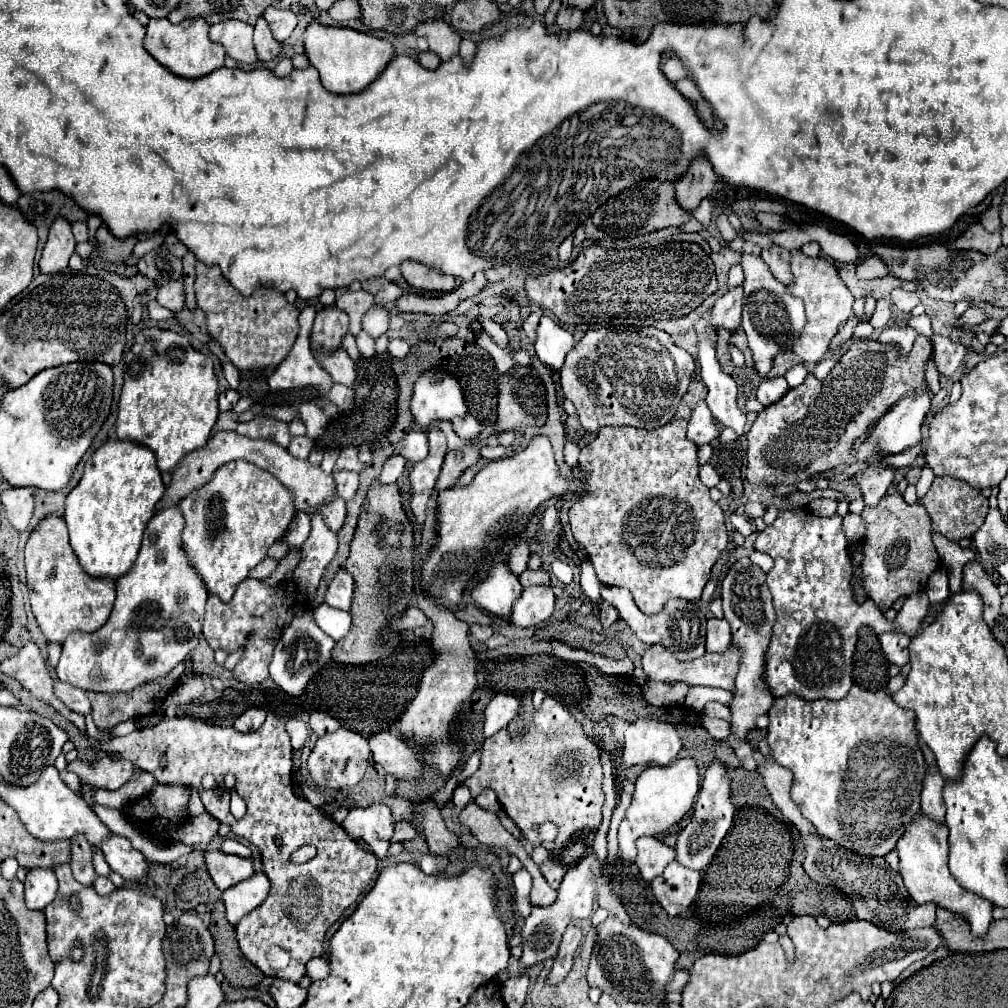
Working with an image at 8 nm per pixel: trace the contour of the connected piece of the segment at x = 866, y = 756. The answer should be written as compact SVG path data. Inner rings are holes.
M857 684L837 702L809 702L795 694L775 700L769 712L769 748L775 762L793 772L793 800L821 836L865 856L885 856L895 850L895 844L903 836L905 828L921 812L919 798L927 770L913 718L915 714L899 708L887 692L871 692Z

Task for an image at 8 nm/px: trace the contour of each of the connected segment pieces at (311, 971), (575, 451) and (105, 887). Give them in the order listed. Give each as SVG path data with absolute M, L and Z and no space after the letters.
M311 958L307 962L307 976L315 982L315 980L323 980L329 976L329 964L325 958Z
M567 440L565 442L565 448L563 448L563 454L565 454L565 462L567 462L567 466L575 466L577 464L577 456L579 456L579 446L575 444L575 442L571 442L571 440Z
M97 876L97 878L95 878L95 882L93 882L93 888L95 888L95 892L97 892L97 894L103 894L103 896L115 890L113 882L111 882L109 878L105 878L105 876Z

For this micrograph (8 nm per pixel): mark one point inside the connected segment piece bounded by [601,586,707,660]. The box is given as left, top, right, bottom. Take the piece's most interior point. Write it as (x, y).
(681, 627)

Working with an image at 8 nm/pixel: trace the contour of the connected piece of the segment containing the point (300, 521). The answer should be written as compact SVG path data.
M297 512L295 518L293 518L293 522L291 522L291 526L289 526L289 530L287 530L285 540L293 548L301 548L303 542L307 540L307 536L309 536L309 530L311 530L311 518L309 518L309 514Z

